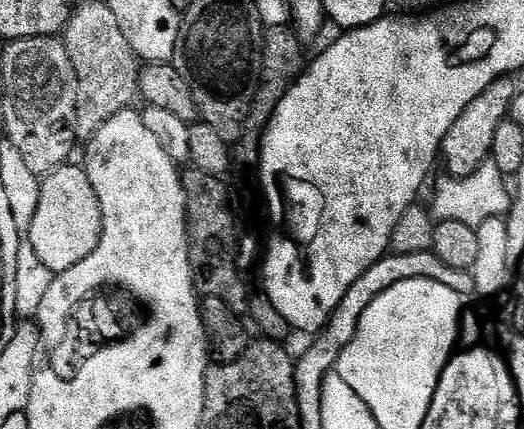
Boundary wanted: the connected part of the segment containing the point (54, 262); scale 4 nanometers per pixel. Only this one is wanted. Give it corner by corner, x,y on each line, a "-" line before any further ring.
68,162
60,166
55,172
50,173
42,181
41,202
37,202
37,214
33,214
33,222
29,225
31,232
31,248
34,259
45,265
50,272
58,274
77,266
77,262
85,262
93,250
97,250
99,239
103,233
103,211
99,199
89,182
86,167
74,168
74,163

